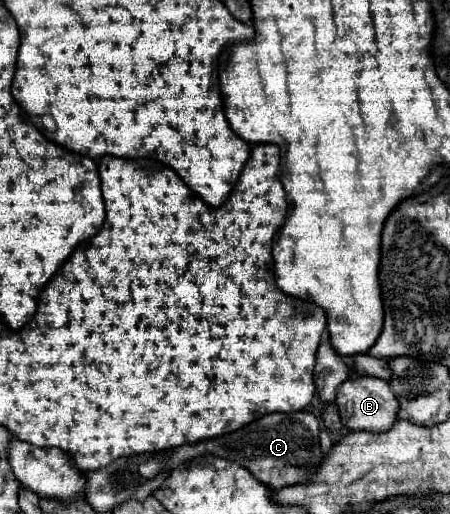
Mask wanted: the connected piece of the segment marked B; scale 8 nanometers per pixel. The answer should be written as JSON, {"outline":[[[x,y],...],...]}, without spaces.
{"outline":[[[353,376],[345,380],[337,390],[335,404],[339,408],[343,426],[347,426],[349,430],[377,430],[377,432],[385,432],[393,426],[399,408],[399,402],[389,390],[389,384],[381,378],[369,378],[369,376]]]}

